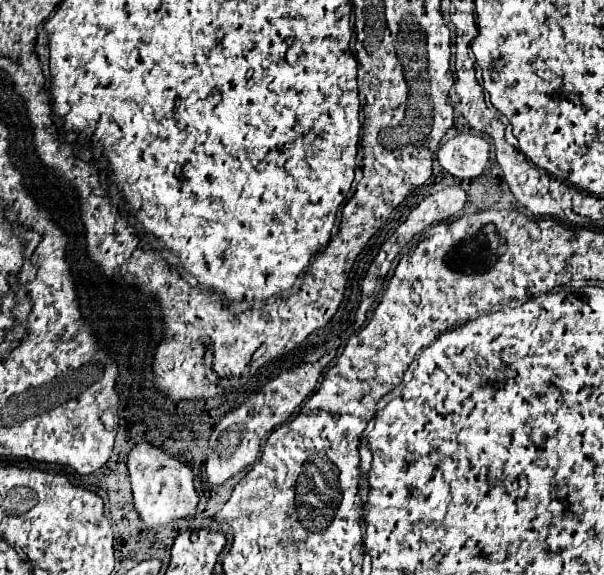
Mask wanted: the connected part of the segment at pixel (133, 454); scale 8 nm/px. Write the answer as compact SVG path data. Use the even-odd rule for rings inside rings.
M141 442L131 448L127 456L127 470L129 470L131 490L135 498L135 510L139 512L141 520L145 520L149 526L169 524L175 518L192 521L199 497L194 487L194 473L191 466L163 452L159 446Z

